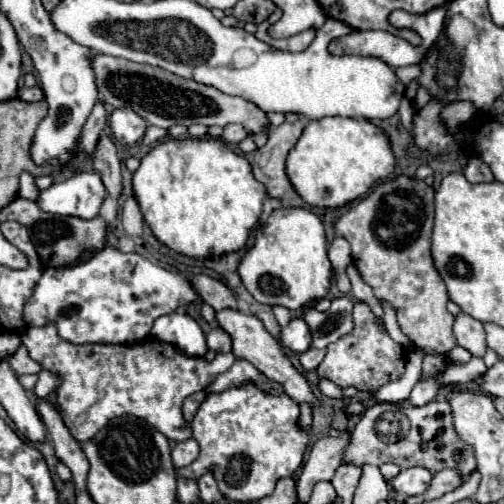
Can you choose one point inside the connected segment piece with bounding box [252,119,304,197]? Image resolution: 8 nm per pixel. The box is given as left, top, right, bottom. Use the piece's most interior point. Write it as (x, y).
(268, 166)

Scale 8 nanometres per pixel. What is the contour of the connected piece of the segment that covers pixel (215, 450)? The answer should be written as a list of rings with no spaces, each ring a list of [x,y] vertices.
[[[244,383],[240,387],[230,387],[222,393],[210,393],[200,405],[196,417],[192,419],[194,439],[200,445],[200,455],[194,463],[180,469],[178,473],[190,479],[198,479],[202,473],[214,469],[214,477],[222,495],[234,501],[258,501],[274,491],[278,479],[292,477],[302,465],[302,457],[308,445],[308,435],[298,429],[298,405],[288,395],[272,395],[262,391],[254,383]]]

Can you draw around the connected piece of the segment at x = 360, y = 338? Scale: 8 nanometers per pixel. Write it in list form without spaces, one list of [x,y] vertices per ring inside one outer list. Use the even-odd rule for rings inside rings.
[[[366,303],[354,305],[354,331],[336,343],[328,345],[324,361],[318,365],[318,375],[330,379],[340,387],[356,387],[362,393],[376,393],[388,381],[398,381],[404,375],[406,365],[406,347],[396,343],[384,327],[380,327],[376,315]]]

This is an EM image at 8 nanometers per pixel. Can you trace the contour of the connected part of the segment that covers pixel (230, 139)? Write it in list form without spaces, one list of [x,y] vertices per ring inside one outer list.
[[[226,125],[224,133],[222,133],[222,139],[232,145],[238,145],[246,137],[248,137],[248,131],[244,131],[244,127],[240,127],[240,125]]]

